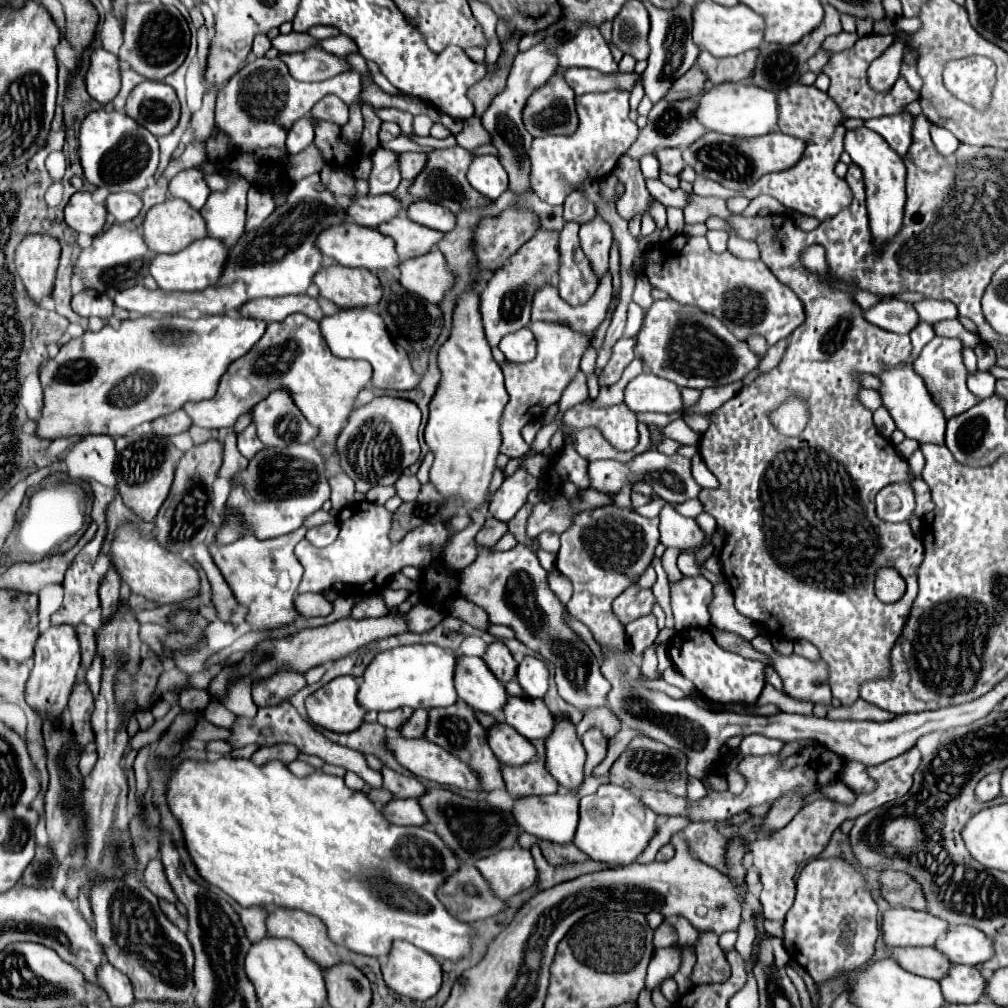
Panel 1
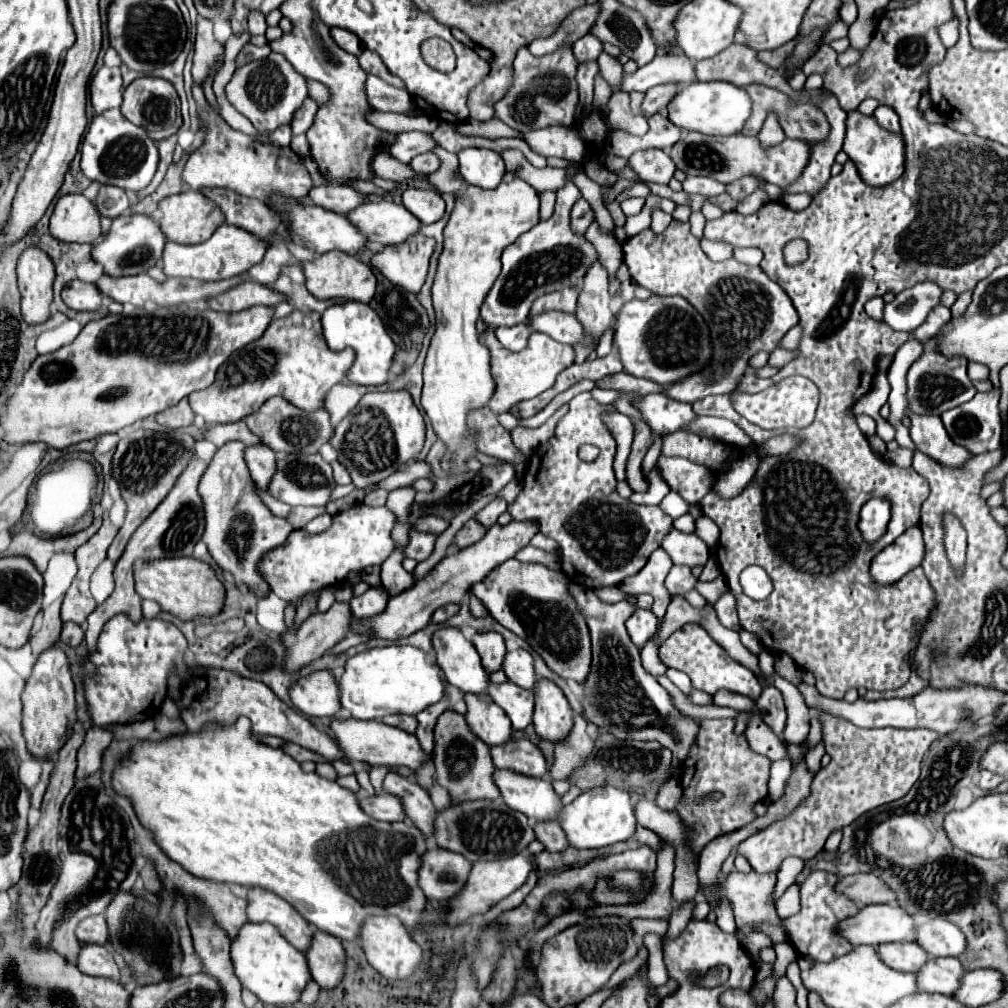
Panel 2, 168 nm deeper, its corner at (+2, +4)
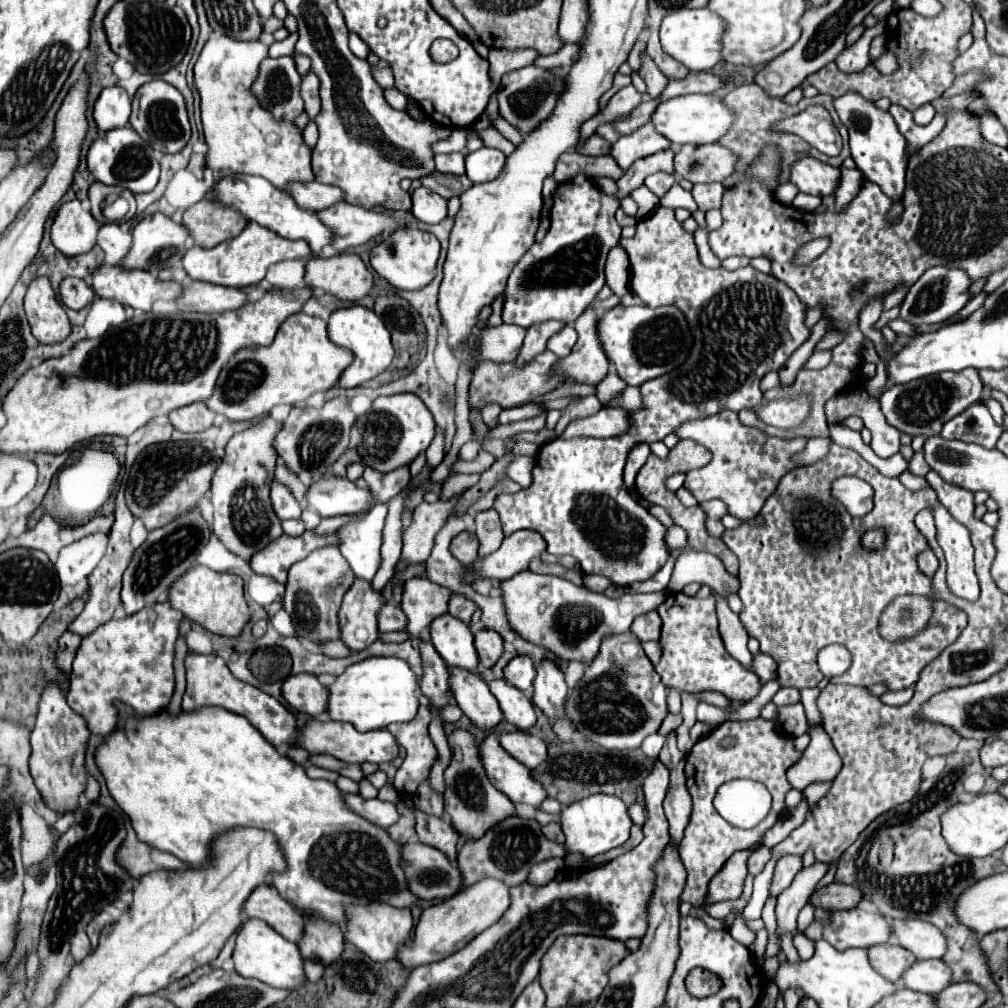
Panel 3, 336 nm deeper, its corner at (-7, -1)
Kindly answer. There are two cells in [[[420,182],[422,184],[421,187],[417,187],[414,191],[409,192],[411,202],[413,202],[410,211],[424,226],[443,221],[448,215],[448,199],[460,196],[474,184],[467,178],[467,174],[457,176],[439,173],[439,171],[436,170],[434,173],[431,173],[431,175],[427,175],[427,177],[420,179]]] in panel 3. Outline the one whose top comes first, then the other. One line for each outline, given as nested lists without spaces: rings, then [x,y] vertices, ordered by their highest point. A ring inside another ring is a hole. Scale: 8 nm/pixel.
[[[436,171],[420,179],[422,186],[425,188],[439,193],[444,199],[451,199],[452,197],[458,197],[462,193],[465,193],[472,185],[473,182],[465,175],[450,175],[445,173],[439,173]]]
[[[421,186],[409,192],[409,195],[413,202],[410,211],[424,226],[439,223],[447,217],[448,200],[439,193]]]

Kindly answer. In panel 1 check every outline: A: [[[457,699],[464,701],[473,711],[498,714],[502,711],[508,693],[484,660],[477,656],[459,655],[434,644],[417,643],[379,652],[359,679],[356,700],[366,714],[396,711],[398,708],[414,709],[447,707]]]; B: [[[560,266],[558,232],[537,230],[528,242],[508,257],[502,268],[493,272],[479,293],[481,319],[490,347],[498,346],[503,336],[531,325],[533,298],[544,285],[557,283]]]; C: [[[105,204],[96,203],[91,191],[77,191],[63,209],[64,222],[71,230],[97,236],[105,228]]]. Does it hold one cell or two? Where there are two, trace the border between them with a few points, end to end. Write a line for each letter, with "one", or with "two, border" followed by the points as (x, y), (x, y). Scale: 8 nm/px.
A: two, border (457, 654), (455, 666), (452, 669), (452, 678), (458, 698)
B: one
C: one

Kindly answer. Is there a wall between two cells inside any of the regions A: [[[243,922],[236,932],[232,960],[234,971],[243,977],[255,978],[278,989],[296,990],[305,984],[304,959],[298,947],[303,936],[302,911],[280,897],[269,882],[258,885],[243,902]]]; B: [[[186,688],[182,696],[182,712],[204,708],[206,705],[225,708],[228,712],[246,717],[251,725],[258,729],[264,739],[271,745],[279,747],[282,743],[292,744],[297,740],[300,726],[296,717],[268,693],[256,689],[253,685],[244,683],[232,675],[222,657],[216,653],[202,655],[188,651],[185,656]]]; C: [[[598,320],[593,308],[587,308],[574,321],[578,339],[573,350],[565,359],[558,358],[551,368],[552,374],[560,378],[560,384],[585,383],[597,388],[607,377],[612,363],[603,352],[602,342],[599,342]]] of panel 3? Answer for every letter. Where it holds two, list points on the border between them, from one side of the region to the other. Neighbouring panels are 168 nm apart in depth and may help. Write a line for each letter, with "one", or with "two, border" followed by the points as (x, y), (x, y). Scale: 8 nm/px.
A: two, border (243, 919), (255, 917), (262, 920), (284, 938), (297, 944)
B: one
C: one

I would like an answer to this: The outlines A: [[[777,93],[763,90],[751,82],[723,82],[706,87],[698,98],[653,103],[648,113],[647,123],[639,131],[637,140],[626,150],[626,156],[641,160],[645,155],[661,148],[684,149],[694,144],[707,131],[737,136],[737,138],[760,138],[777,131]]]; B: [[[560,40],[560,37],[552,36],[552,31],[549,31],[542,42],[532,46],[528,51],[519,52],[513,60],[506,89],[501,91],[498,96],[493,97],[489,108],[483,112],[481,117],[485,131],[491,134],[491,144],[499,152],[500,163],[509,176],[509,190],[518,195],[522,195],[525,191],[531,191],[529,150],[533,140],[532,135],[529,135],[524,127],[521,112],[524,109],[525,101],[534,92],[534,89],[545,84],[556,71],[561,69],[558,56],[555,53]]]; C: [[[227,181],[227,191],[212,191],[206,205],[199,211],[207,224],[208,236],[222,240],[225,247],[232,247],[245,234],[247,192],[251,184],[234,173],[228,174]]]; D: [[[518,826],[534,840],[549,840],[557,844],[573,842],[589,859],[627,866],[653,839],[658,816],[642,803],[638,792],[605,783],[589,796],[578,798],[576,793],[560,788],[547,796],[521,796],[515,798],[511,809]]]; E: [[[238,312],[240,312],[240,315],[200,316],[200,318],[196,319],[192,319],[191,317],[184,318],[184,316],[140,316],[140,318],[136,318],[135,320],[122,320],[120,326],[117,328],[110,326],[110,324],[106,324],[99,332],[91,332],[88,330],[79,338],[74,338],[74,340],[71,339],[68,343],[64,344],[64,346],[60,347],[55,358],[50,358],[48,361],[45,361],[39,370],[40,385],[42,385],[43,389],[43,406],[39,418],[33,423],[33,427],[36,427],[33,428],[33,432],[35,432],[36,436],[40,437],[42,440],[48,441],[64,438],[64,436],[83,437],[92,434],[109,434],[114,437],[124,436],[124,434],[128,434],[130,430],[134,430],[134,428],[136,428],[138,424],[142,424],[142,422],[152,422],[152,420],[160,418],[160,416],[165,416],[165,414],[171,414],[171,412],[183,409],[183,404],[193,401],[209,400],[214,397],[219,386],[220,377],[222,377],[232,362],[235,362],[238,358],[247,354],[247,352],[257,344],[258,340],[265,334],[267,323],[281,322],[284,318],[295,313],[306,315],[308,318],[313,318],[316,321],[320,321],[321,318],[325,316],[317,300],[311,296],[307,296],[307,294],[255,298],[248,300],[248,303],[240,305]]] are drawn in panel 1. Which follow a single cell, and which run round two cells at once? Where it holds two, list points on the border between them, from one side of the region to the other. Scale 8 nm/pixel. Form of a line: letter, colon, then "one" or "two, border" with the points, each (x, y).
A: two, border (698, 98), (693, 113), (695, 119), (707, 130)
B: one
C: one
D: two, border (579, 799), (578, 821), (571, 839), (572, 841)
E: two, border (238, 315), (263, 319), (267, 322)

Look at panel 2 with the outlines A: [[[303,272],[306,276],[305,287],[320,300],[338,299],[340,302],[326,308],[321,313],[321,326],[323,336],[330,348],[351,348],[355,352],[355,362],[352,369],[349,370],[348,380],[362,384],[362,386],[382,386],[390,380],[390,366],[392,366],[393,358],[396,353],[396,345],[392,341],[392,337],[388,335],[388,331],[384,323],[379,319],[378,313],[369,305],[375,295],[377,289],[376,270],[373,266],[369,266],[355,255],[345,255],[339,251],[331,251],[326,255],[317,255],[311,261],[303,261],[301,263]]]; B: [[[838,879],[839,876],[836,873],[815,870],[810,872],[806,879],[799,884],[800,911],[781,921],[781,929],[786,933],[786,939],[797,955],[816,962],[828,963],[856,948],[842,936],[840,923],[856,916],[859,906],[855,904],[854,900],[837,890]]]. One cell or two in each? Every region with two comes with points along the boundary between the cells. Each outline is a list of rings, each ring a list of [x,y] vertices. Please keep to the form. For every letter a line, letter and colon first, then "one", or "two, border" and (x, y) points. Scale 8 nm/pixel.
A: two, border (340, 300), (357, 300), (368, 304)
B: one

